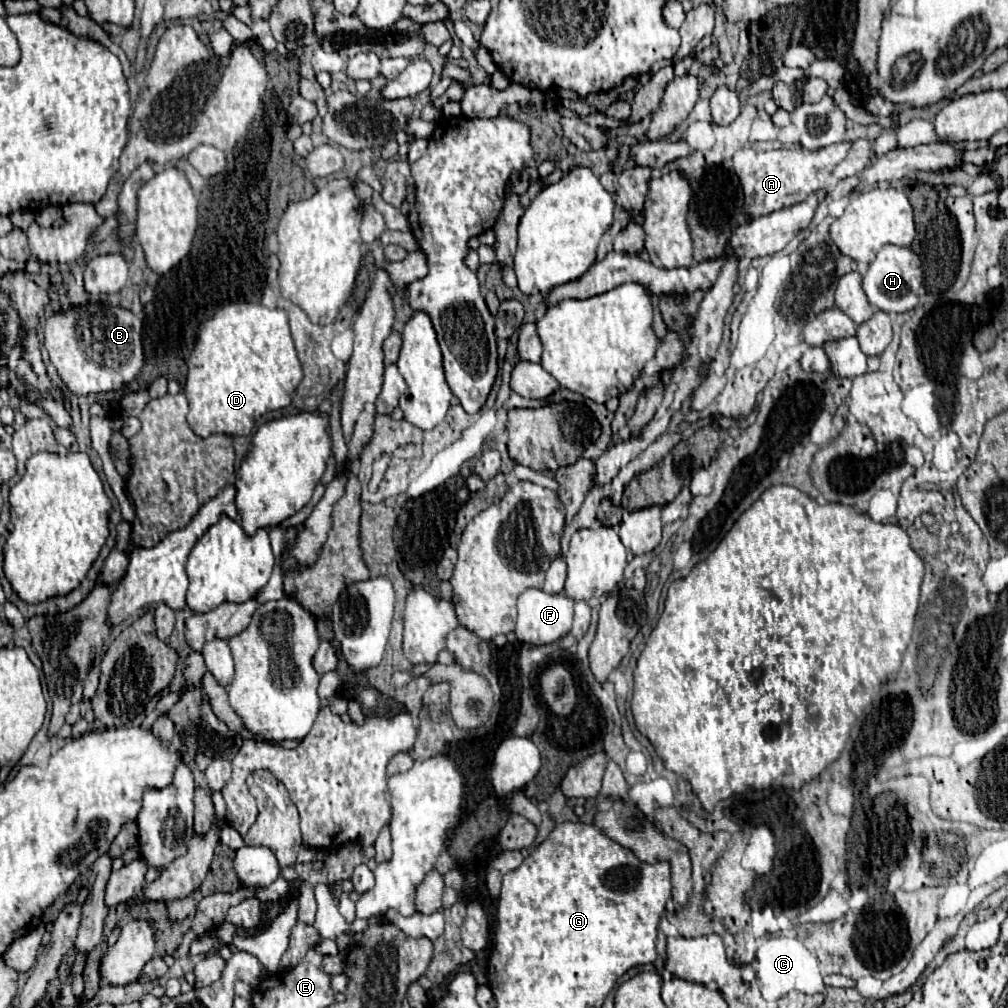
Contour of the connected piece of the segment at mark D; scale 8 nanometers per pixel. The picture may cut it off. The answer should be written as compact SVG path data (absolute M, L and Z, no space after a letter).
M233 302L219 308L207 322L199 326L199 334L187 360L185 396L189 400L187 422L191 430L207 438L211 434L249 434L255 420L271 410L281 410L291 404L291 392L301 382L303 372L289 334L287 312L281 308L265 308L259 302Z

